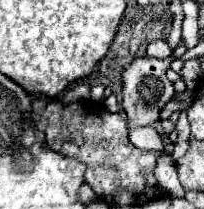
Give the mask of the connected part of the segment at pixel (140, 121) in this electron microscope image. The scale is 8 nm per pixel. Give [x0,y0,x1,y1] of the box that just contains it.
[122,42,187,129]

